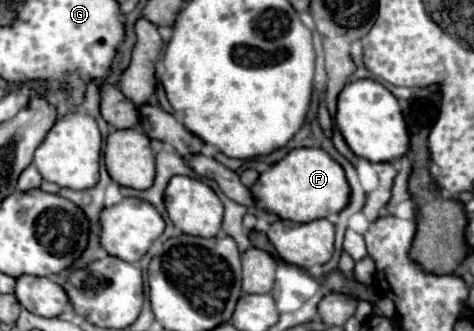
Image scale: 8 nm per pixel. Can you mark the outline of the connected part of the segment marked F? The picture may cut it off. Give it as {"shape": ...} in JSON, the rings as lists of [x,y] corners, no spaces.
{"shape":[[[295,148],[283,160],[263,170],[249,188],[257,208],[293,222],[333,218],[349,200],[349,184],[343,168],[321,148]]]}

